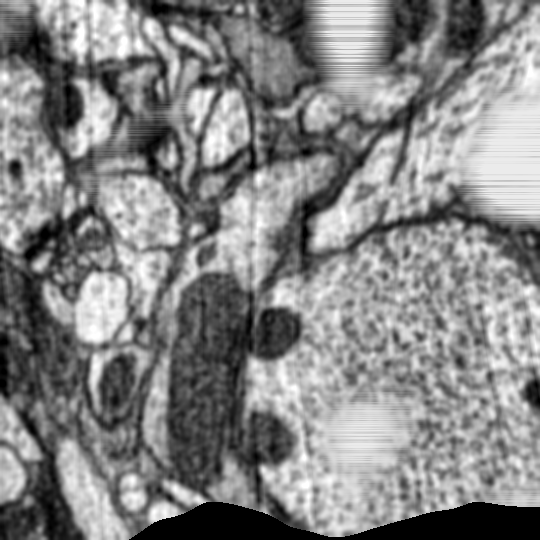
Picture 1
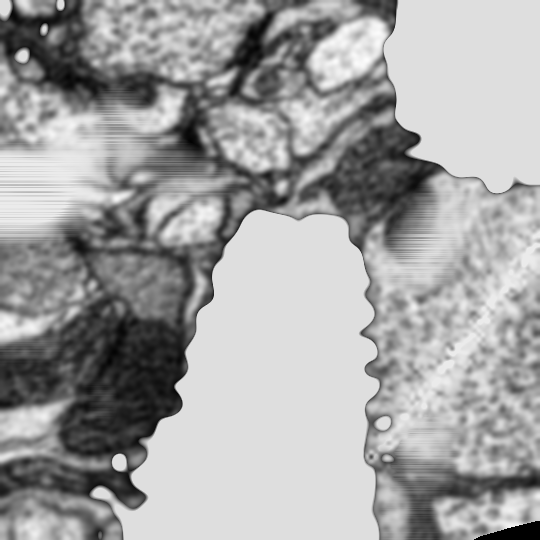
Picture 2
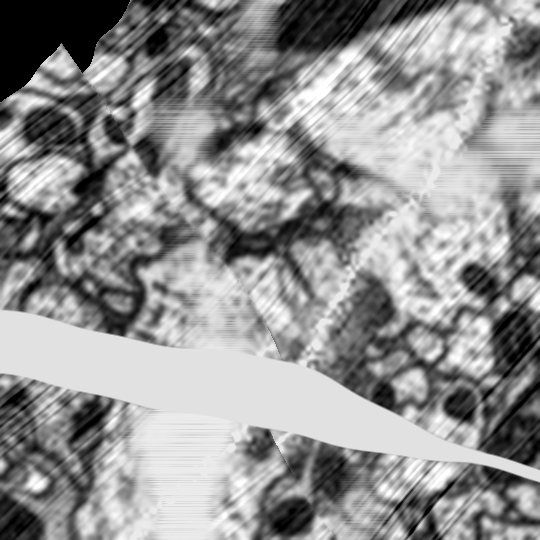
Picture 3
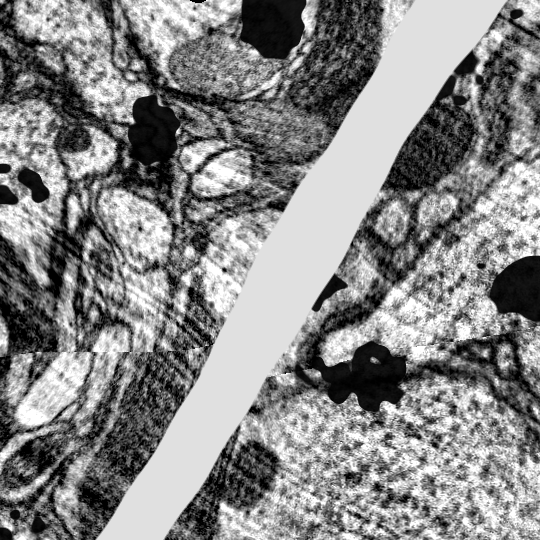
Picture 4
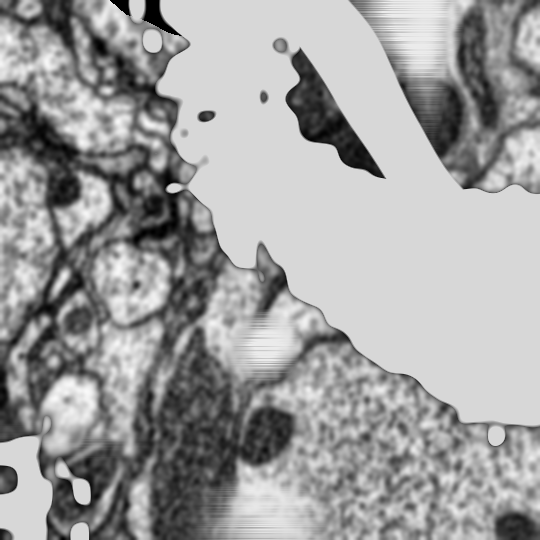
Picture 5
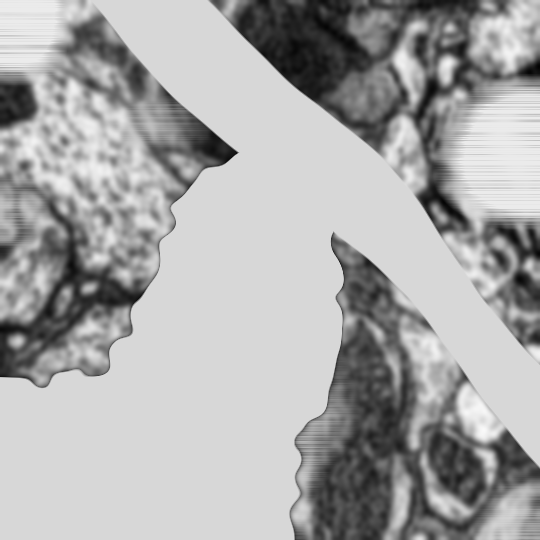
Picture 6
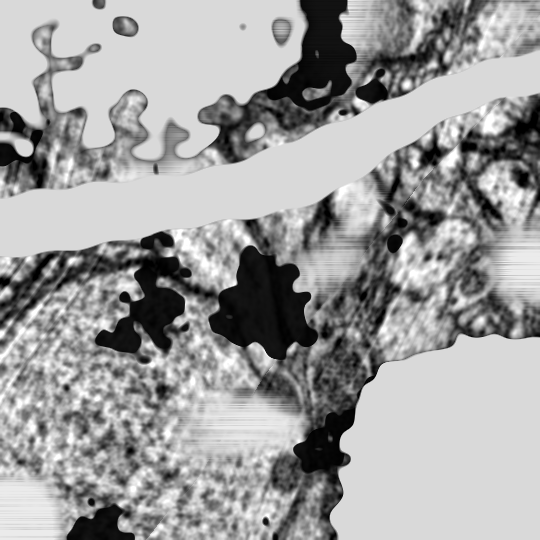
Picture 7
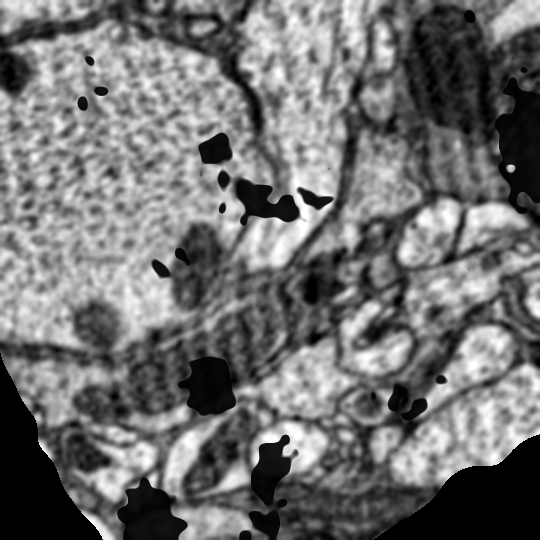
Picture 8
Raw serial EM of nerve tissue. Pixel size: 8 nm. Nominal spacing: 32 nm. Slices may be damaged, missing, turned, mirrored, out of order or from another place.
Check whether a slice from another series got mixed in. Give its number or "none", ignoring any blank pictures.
3

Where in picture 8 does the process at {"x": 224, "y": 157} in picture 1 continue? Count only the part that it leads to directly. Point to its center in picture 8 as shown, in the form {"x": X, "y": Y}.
{"x": 428, "y": 238}

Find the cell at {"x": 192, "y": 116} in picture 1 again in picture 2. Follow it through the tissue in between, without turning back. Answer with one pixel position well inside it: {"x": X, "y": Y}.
{"x": 163, "y": 203}

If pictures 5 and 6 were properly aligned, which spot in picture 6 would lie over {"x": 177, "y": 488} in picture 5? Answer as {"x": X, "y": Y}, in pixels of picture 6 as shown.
{"x": 369, "y": 486}

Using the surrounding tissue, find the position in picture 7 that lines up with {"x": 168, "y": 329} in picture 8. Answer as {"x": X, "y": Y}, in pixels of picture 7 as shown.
{"x": 305, "y": 425}

